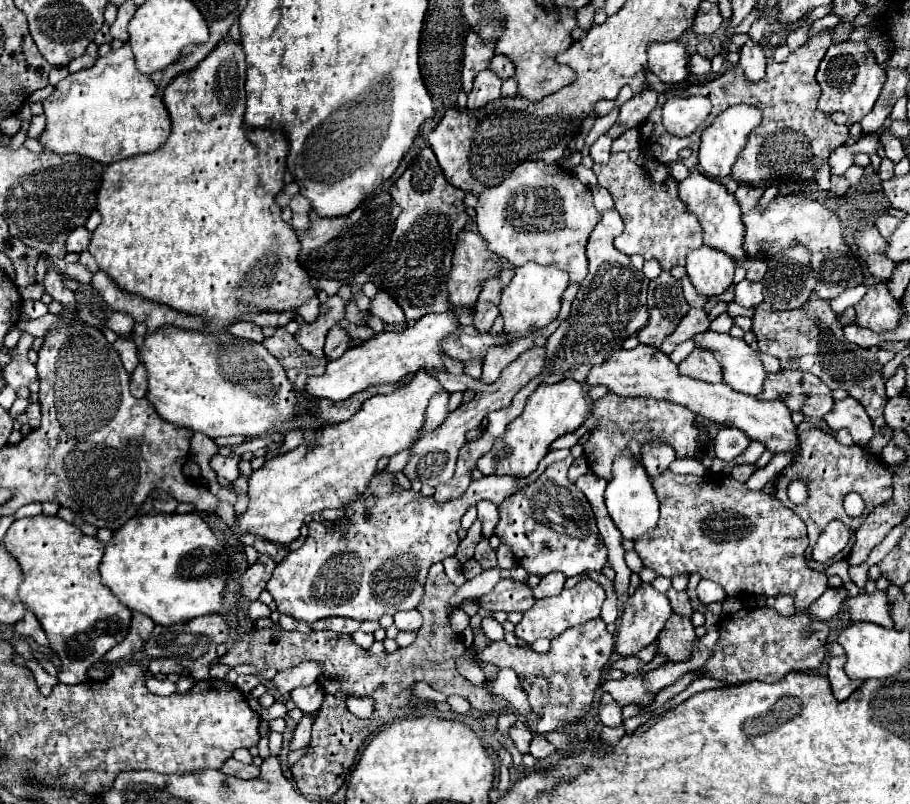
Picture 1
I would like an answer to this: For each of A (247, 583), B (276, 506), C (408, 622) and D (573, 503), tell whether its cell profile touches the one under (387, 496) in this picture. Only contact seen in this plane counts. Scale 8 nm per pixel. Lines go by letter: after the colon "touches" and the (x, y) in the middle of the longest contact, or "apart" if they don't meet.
A: touches (271, 574)
B: touches (363, 492)
C: touches (404, 610)
D: touches (510, 496)

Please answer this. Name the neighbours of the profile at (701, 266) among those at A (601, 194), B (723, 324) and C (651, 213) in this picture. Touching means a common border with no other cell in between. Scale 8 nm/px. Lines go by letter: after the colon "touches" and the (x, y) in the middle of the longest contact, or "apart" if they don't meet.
A: apart
B: apart
C: touches (690, 251)

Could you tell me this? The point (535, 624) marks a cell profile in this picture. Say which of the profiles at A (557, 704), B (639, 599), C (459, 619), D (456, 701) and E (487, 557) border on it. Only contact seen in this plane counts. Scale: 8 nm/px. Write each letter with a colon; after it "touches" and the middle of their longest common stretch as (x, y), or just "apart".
A: touches (575, 626)
B: apart
C: apart
D: apart
E: apart

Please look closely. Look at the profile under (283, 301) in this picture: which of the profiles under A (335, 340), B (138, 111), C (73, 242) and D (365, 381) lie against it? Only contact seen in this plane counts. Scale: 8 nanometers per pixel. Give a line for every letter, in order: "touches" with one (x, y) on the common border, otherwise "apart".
A: apart
B: touches (161, 144)
C: touches (89, 241)
D: apart

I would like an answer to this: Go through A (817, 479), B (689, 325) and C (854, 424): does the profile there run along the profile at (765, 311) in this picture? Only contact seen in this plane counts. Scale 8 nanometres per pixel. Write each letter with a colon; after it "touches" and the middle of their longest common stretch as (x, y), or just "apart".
A: touches (872, 452)
B: apart
C: touches (866, 414)

